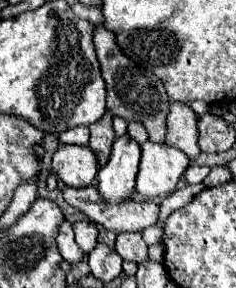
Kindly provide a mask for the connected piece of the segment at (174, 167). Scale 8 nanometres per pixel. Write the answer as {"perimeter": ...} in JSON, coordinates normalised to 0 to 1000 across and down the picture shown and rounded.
{"perimeter":[[[619,493],[602,507],[593,597],[576,618],[576,667],[610,694],[712,681],[746,660],[771,604],[797,583],[797,549],[771,521],[712,500]]]}

